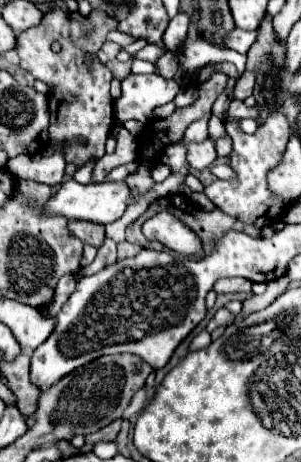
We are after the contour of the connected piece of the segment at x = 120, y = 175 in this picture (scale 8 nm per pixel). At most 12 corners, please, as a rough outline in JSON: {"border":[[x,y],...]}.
{"border":[[138,161],[116,167],[106,179],[124,181],[138,171]]}

